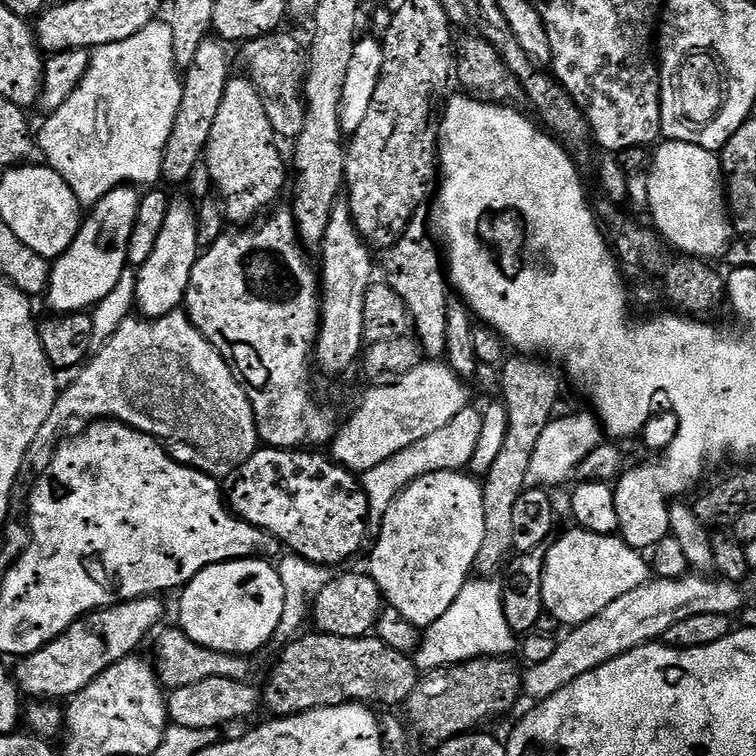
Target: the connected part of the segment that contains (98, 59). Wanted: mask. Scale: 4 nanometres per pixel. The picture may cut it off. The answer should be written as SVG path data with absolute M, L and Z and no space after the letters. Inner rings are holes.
M168 22L160 23L147 24L145 28L138 30L138 34L134 34L122 42L110 42L106 46L95 49L91 53L86 74L80 79L80 85L74 90L74 94L70 94L70 98L66 98L66 102L62 102L62 106L58 106L58 110L47 117L48 121L41 126L40 132L38 128L38 147L45 152L47 167L52 168L72 187L74 194L80 199L81 205L85 205L86 201L90 200L95 206L100 199L106 194L110 194L115 188L152 184L155 180L159 181L161 179L162 158L166 150L166 142L170 138L170 130L174 130L174 122L178 118L178 106L182 102L184 85L181 73L175 64L171 26Z

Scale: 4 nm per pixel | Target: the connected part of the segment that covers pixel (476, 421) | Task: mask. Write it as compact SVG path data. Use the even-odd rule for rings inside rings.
M469 406L458 414L448 425L422 438L422 442L414 442L406 450L386 458L374 470L363 473L362 487L368 495L370 512L373 517L382 518L389 506L396 501L396 497L415 482L431 472L458 472L467 469L468 463L474 458L474 452L478 450L478 440L482 438L482 424L484 417L481 409Z

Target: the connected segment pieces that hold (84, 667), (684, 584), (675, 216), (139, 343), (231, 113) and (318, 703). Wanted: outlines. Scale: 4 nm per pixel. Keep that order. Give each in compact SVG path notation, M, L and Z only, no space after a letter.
M144 596L140 600L115 604L113 608L89 612L76 620L58 639L51 640L45 648L23 657L17 663L20 665L15 665L14 675L21 693L28 695L29 692L32 698L44 702L64 702L77 696L86 686L90 686L90 682L94 682L94 678L98 678L98 674L133 655L136 647L148 635L153 635L152 628L161 627L160 619L164 616L162 601L160 596Z
M689 574L680 580L649 579L638 590L622 594L622 598L610 602L606 610L586 623L575 625L569 631L572 633L568 632L562 642L557 643L554 658L531 665L528 672L523 673L522 688L527 699L529 696L532 702L539 702L558 694L558 690L582 678L582 674L606 662L617 660L630 650L659 641L670 630L670 626L686 622L686 618L694 618L698 614L736 614L744 604L744 596L740 593L741 585L723 578L708 579L712 578L704 574Z
M669 139L656 150L652 172L647 175L648 208L656 231L677 253L689 258L712 262L715 256L723 257L734 239L734 229L721 157L702 146Z
M177 310L168 316L160 316L156 320L147 318L129 318L124 320L122 326L118 328L116 333L101 348L104 349L100 353L97 351L91 357L91 360L81 369L78 382L74 382L70 387L63 389L57 395L54 410L50 414L50 418L46 418L46 426L42 426L42 430L38 430L35 447L37 449L41 448L45 454L51 453L56 445L61 443L62 437L65 435L63 432L75 420L84 420L83 422L118 420L121 424L128 424L131 428L136 428L139 432L145 432L148 436L153 436L153 438L159 440L178 463L185 464L191 468L197 468L199 472L204 472L208 476L215 476L217 478L231 477L261 447L262 441L260 439L260 428L258 427L258 417L252 408L252 398L247 387L242 383L240 377L236 375L232 365L225 360L224 355L192 325L192 320L189 318L187 311Z
M233 75L226 86L222 107L214 117L206 153L210 178L219 199L224 201L224 215L236 223L233 225L247 225L257 219L259 212L267 213L279 198L284 179L289 179L289 169L284 169L284 156L276 143L278 137L274 126L270 126L260 89L247 75Z
M301 635L291 641L279 653L277 660L280 661L273 666L268 685L262 688L263 703L277 717L297 716L310 710L353 702L367 702L372 706L403 705L415 691L418 683L415 659L407 652L390 650L379 636L338 638L315 635Z

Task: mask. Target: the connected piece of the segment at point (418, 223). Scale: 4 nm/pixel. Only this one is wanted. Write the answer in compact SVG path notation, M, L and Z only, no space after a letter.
M427 211L416 212L401 234L400 240L388 249L384 260L383 279L406 302L412 315L414 336L428 358L440 358L447 353L446 314L450 284L446 279L446 264L442 252L436 249L436 240L432 237L432 228L428 225Z

